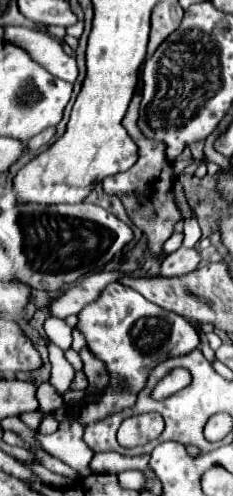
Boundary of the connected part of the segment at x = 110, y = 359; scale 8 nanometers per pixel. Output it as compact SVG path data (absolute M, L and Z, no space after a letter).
M119 282L109 283L103 293L79 313L77 327L83 331L91 353L105 361L107 371L111 373L109 391L123 381L133 393L137 393L143 389L151 367L167 357L189 353L201 345L201 335L195 325L183 316L149 302L140 293Z

